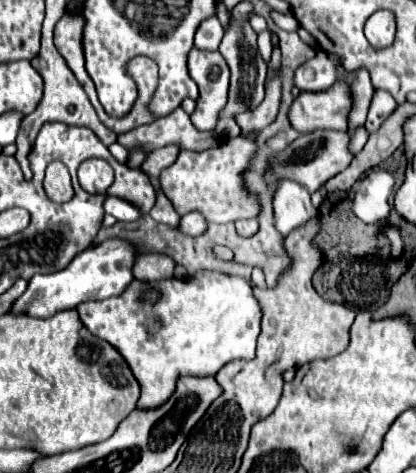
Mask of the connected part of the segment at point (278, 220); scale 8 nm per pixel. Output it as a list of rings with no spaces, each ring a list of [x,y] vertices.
[[[290,180],[280,184],[274,196],[274,228],[282,238],[286,238],[296,228],[308,224],[316,216],[316,208],[312,208],[310,194]]]

